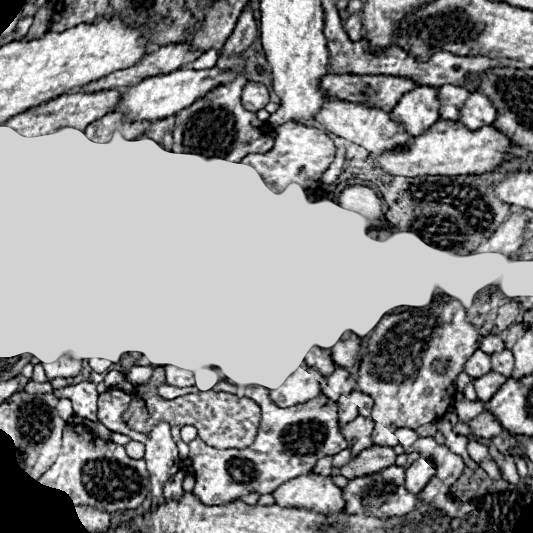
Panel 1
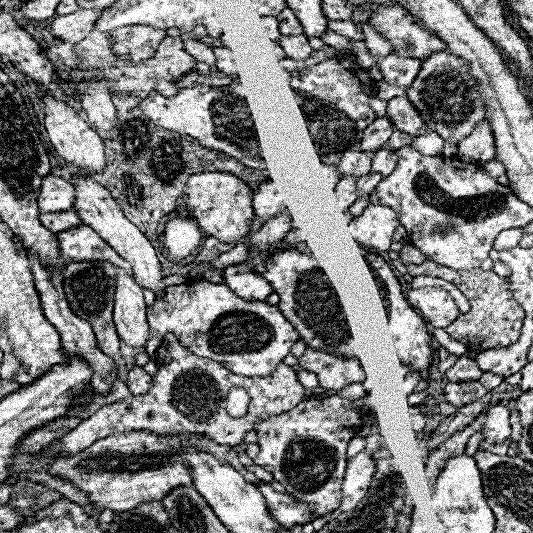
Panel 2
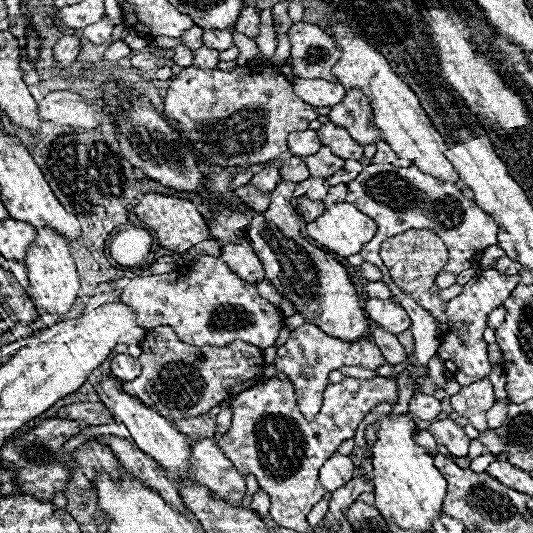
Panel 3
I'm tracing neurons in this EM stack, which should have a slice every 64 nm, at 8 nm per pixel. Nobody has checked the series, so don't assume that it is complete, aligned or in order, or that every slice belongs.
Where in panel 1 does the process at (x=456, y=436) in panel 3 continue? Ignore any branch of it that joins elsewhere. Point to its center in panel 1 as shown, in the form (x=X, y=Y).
(x=65, y=362)

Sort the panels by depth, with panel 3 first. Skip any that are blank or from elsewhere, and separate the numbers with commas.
3, 1, 2

